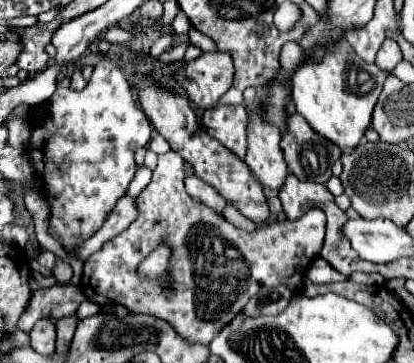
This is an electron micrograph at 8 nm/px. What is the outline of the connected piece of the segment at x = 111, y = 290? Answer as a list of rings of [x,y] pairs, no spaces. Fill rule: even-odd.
[[[169,151],[169,153],[165,153],[165,155],[159,155],[159,163],[157,163],[157,167],[153,169],[153,179],[151,179],[151,183],[149,183],[149,185],[139,193],[139,197],[137,197],[137,213],[139,213],[139,215],[137,215],[135,223],[131,223],[131,225],[129,225],[121,235],[117,235],[115,239],[107,241],[97,253],[93,253],[93,255],[85,261],[83,277],[81,277],[81,289],[83,289],[85,297],[87,297],[89,301],[97,303],[97,305],[123,305],[123,307],[127,307],[131,313],[151,313],[151,315],[155,315],[155,317],[167,319],[173,327],[177,327],[177,331],[179,331],[185,339],[189,339],[189,343],[203,343],[203,345],[211,343],[211,339],[213,339],[213,337],[237,315],[237,311],[239,311],[241,307],[247,305],[247,301],[249,301],[261,287],[289,285],[289,281],[293,279],[293,289],[297,289],[297,293],[301,293],[299,287],[303,287],[305,271],[307,271],[309,263],[319,255],[319,251],[321,251],[321,247],[323,247],[323,239],[325,239],[325,213],[323,213],[319,207],[311,207],[309,211],[305,211],[305,213],[303,213],[299,219],[295,219],[295,221],[289,221],[289,219],[285,219],[285,221],[271,221],[271,223],[265,223],[265,225],[257,227],[255,231],[243,231],[243,229],[231,225],[223,215],[215,213],[211,207],[207,207],[207,205],[201,203],[199,199],[193,199],[193,197],[185,191],[183,157],[179,157],[179,153],[175,153],[175,151]],[[159,243],[161,243],[161,245],[167,245],[167,247],[171,249],[171,257],[169,257],[169,265],[171,265],[171,277],[169,277],[169,279],[171,279],[171,287],[169,287],[169,289],[163,289],[159,281],[155,283],[155,281],[151,281],[151,279],[143,279],[143,277],[139,275],[139,271],[137,271],[139,263],[149,255],[149,251],[155,251],[155,249],[159,247]]]

